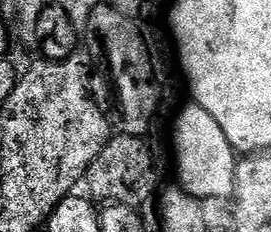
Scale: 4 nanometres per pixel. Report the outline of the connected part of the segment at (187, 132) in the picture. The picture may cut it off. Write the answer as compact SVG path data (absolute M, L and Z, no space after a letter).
M188 103L181 113L179 110L174 121L175 125L172 145L176 148L176 173L180 176L179 184L184 192L197 199L231 198L236 192L238 154L232 148L230 139L226 139L222 127L218 127L218 123L214 123L214 118L207 111L202 111L202 107L195 103Z

